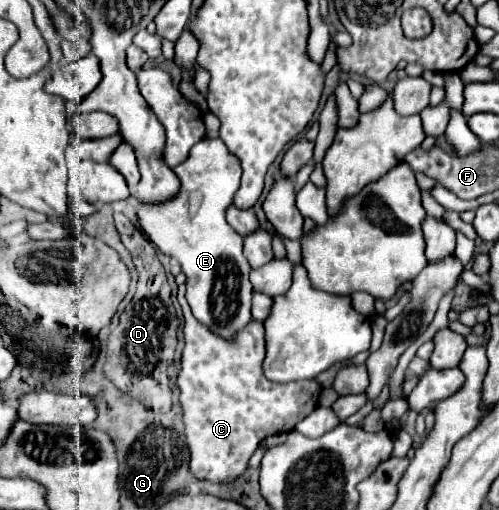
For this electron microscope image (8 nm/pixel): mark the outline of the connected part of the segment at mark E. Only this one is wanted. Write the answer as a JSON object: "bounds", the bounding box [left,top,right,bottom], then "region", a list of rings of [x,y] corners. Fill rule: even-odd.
{"bounds":[137,140,251,336],"region":[[[201,140],[183,164],[173,170],[181,182],[179,192],[157,204],[139,204],[137,218],[141,230],[167,256],[179,260],[187,276],[187,300],[193,316],[221,336],[233,336],[251,320],[249,262],[243,254],[243,236],[225,220],[227,208],[239,190],[241,164],[227,146]]]}

